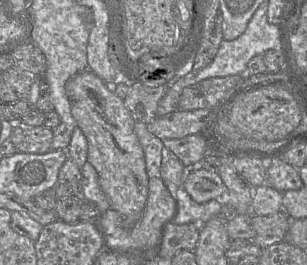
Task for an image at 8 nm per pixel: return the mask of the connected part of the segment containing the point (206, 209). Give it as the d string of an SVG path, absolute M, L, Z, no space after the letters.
M183 185L177 190L178 212L172 222L178 225L196 223L201 227L211 218L217 216L222 209L222 203L213 199L205 203L196 203L187 193Z

